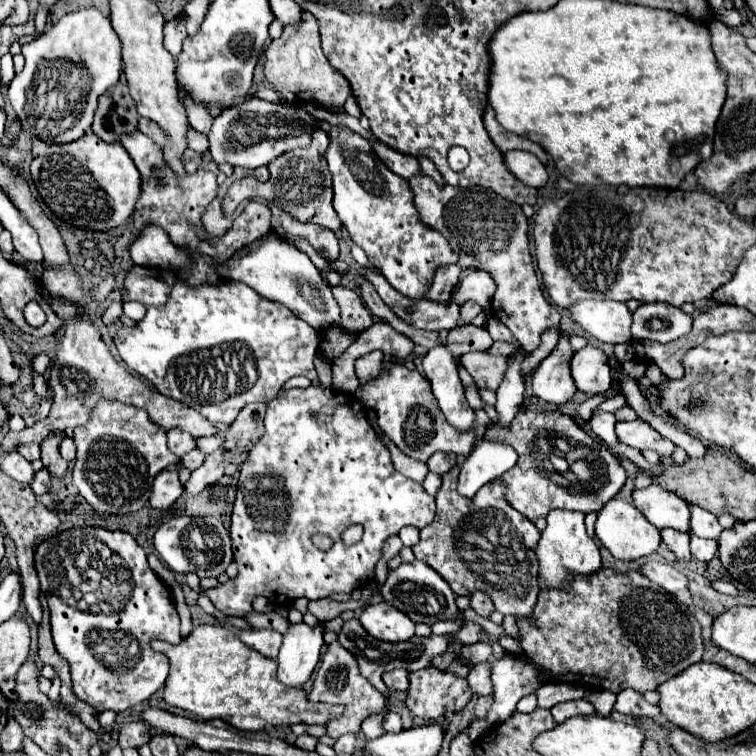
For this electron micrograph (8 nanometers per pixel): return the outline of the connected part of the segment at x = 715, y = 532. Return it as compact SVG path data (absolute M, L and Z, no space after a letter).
M690 507L690 533L698 537L708 537L708 539L718 539L722 533L722 527L710 511L702 507Z

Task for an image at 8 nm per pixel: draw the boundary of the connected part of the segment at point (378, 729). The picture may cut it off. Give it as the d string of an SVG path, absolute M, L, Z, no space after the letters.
M374 715L366 718L361 725L362 733L368 739L376 739L386 733L382 727L384 721L383 715Z

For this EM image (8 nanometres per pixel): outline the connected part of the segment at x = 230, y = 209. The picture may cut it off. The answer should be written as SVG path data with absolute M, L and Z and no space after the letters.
M314 129L310 147L286 151L286 155L280 155L268 165L270 179L266 183L260 183L254 177L244 177L240 181L234 181L222 201L224 215L232 215L238 203L244 199L266 199L268 203L282 207L282 211L290 213L294 219L302 223L316 223L330 231L338 231L342 223L332 207L332 175L324 159L326 147L328 147L328 135L322 129Z

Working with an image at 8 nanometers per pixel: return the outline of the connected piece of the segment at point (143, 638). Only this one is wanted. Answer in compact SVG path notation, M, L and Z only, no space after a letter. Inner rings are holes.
M102 527L60 531L54 539L46 539L46 543L38 545L38 551L34 553L34 567L40 579L40 589L46 589L46 593L50 593L48 607L50 607L50 629L52 629L54 647L58 655L66 659L70 665L72 691L80 701L92 705L98 713L106 709L120 713L144 703L152 693L156 693L164 685L168 675L168 661L166 655L158 655L156 651L152 651L150 639L166 639L172 643L180 643L182 641L180 617L170 597L170 589L148 567L146 551L136 543L136 539L130 533L120 529L108 531ZM48 557L64 557L72 561L72 565L78 569L82 577L82 585L90 585L90 591L94 591L92 605L96 607L90 607L90 611L80 611L78 607L66 605L58 595L48 591L48 571L42 565L48 561Z

